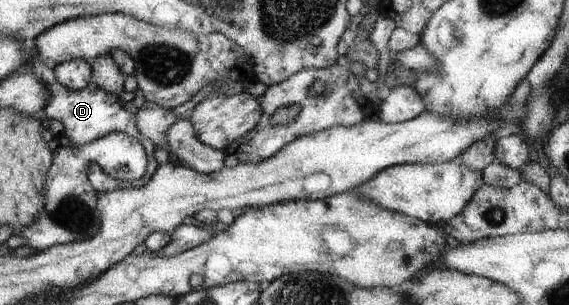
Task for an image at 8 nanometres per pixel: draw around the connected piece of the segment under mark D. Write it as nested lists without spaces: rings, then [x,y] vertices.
[[[27,51],[26,56],[28,57],[29,65],[25,70],[33,73],[34,77],[48,88],[49,98],[41,112],[45,112],[50,120],[56,120],[62,124],[62,134],[67,136],[72,144],[84,145],[110,132],[125,132],[127,136],[136,138],[144,146],[148,160],[146,173],[136,181],[118,181],[104,173],[99,166],[93,166],[93,164],[88,166],[88,179],[91,186],[97,191],[97,194],[105,194],[107,191],[113,191],[114,189],[132,189],[147,184],[159,166],[158,162],[154,159],[156,146],[139,132],[136,125],[136,116],[125,109],[124,103],[119,97],[108,93],[104,88],[91,82],[85,88],[76,91],[68,89],[57,82],[54,69],[47,67],[45,62],[33,51]]]

